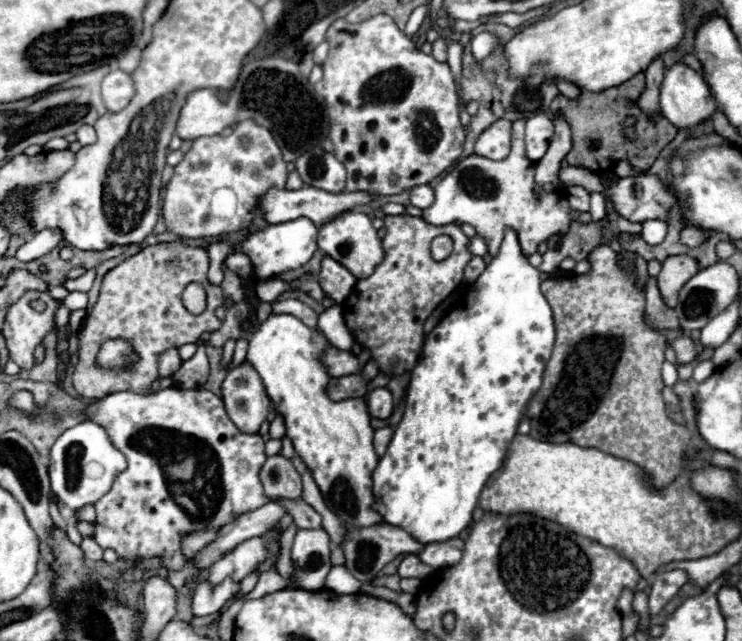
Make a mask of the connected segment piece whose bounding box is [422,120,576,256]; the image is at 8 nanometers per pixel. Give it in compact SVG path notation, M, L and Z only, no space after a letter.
M524 120L512 124L512 144L510 154L504 160L490 160L478 154L472 154L460 160L434 188L434 202L430 208L422 210L422 218L434 226L444 224L470 224L476 228L476 234L488 242L490 256L498 254L504 230L510 226L518 232L522 252L526 256L538 250L538 244L560 236L568 230L570 222L576 218L576 212L568 206L564 192L554 194L534 194L534 162L524 154Z

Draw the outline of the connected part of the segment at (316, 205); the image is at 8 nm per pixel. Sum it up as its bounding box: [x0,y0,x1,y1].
[260,186,376,226]

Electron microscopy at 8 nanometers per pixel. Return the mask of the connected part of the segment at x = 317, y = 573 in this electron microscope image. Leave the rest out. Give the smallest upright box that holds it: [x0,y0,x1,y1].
[292,530,332,590]

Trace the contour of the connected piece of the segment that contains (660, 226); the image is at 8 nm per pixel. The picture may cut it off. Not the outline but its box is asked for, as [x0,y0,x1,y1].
[642,220,666,244]

